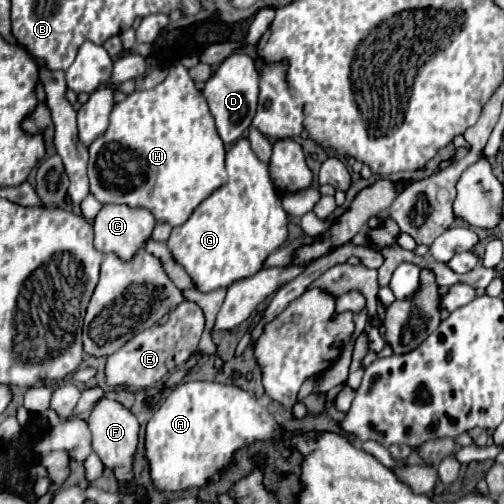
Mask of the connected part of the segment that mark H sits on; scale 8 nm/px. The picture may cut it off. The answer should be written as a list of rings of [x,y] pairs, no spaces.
[[[181,62],[171,66],[169,76],[159,86],[133,92],[123,102],[115,104],[107,132],[89,146],[89,154],[89,188],[101,204],[127,204],[133,208],[143,206],[151,210],[157,220],[165,220],[171,226],[183,224],[199,202],[227,182],[225,144],[217,136],[205,96],[197,90]]]

